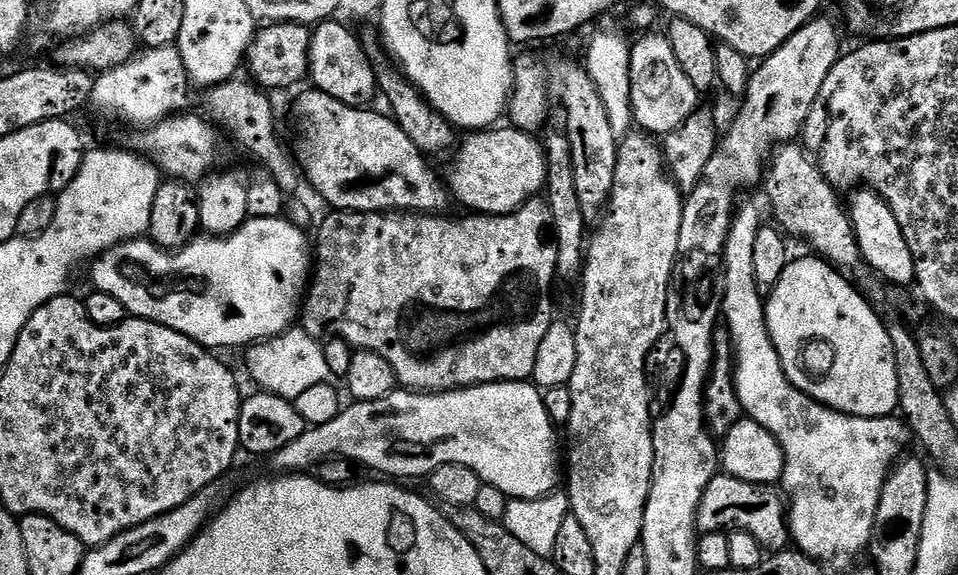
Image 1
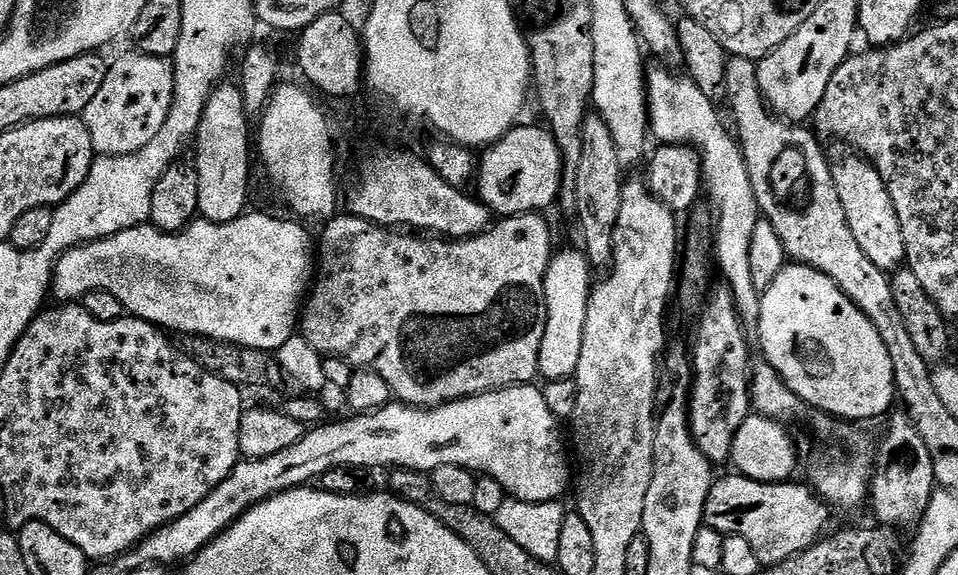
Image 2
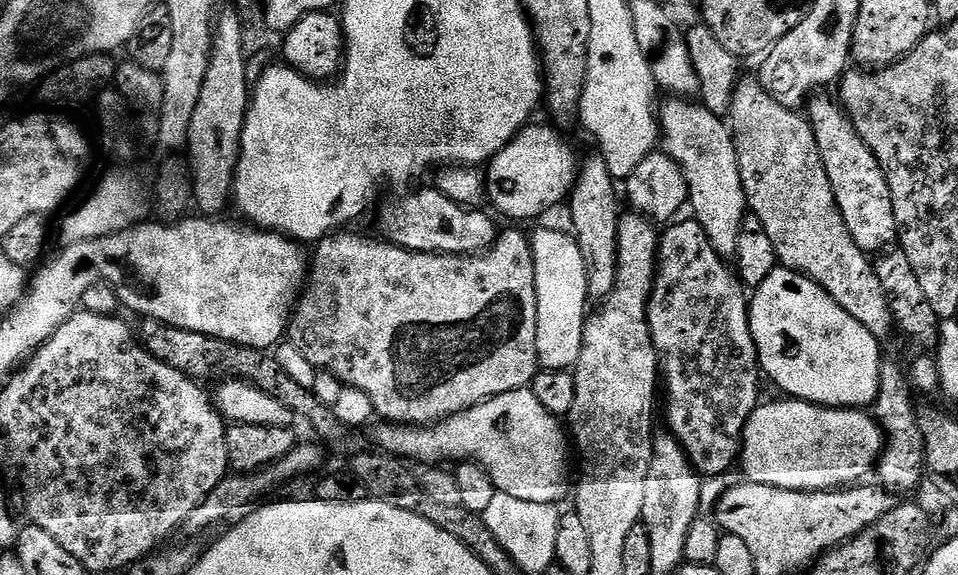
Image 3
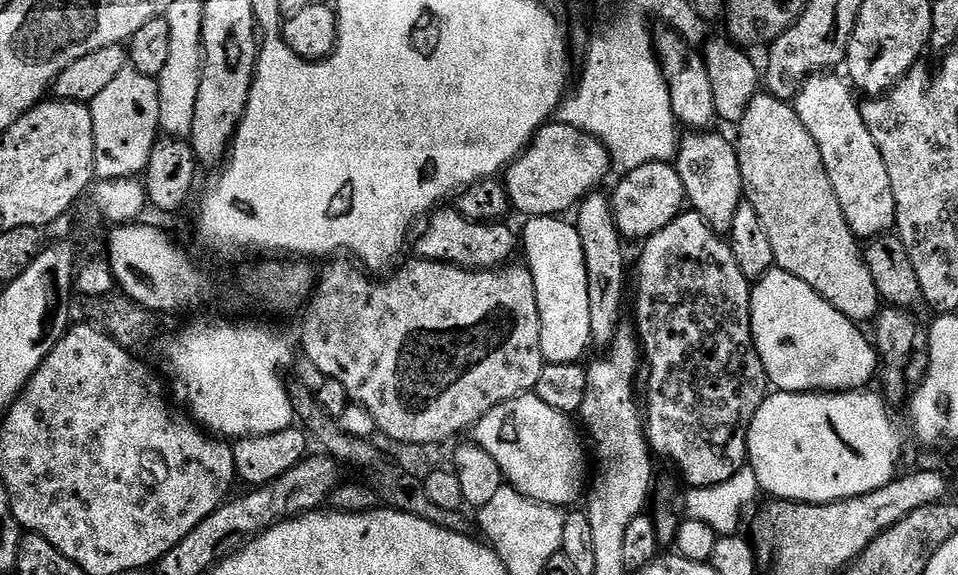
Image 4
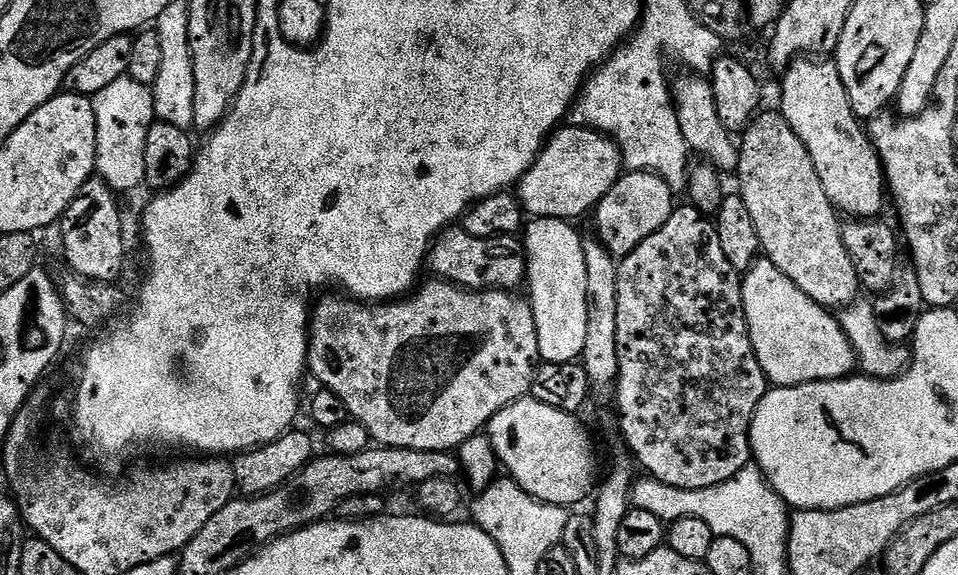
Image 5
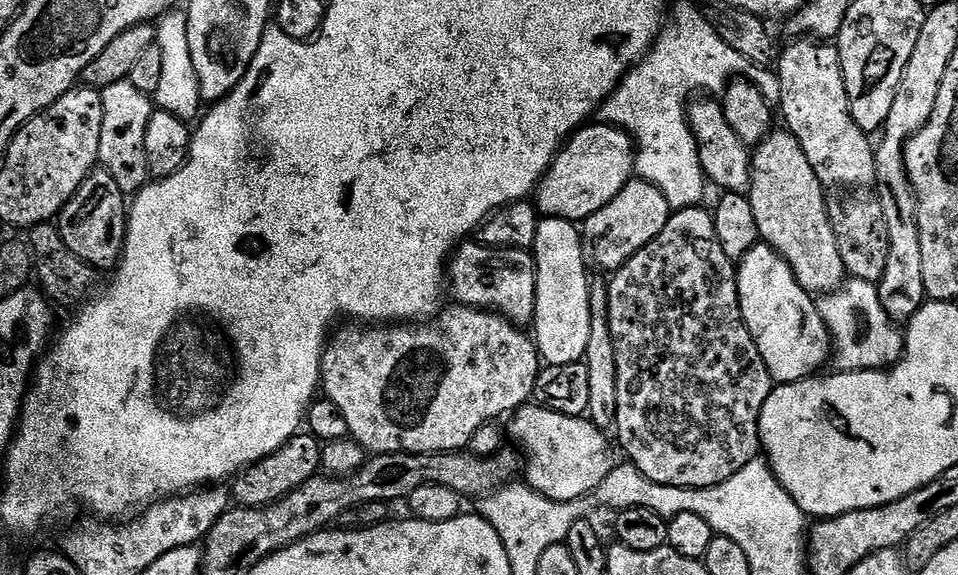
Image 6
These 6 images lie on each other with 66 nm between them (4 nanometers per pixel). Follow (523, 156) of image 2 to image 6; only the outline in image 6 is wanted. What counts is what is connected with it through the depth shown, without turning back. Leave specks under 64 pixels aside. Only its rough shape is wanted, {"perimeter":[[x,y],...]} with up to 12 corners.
{"perimeter":[[614,124],[577,128],[534,193],[545,217],[582,222],[633,179]]}

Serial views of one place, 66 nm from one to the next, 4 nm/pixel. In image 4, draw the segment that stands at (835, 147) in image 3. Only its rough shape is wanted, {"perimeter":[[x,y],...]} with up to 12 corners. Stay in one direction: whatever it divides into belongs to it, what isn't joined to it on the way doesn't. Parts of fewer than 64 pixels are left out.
{"perimeter":[[849,81],[794,97],[861,241],[896,226],[886,162]]}

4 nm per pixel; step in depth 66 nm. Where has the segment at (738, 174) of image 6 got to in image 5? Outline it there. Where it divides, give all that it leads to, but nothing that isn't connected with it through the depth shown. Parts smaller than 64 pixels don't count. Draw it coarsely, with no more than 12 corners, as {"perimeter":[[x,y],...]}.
{"perimeter":[[711,79],[671,81],[689,153],[735,173],[740,149],[722,126]]}

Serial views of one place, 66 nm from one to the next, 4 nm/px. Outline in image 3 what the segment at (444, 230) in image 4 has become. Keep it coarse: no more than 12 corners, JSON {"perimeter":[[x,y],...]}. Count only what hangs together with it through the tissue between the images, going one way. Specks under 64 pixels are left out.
{"perimeter":[[429,186],[392,200],[380,228],[399,248],[475,256],[498,227]]}

